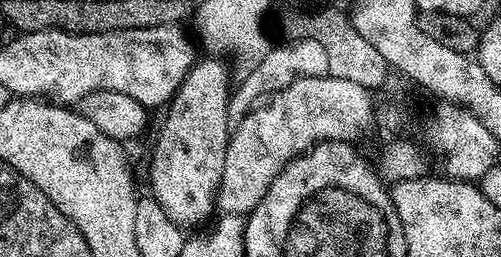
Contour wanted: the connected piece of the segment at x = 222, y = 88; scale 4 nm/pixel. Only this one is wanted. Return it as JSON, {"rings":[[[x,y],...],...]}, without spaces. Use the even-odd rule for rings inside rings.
{"rings":[[[197,59],[186,74],[182,86],[167,105],[168,117],[152,148],[150,196],[161,204],[162,210],[183,230],[199,229],[213,219],[212,211],[215,213],[218,208],[222,170],[226,166],[228,153],[228,68],[220,61],[223,59],[208,59],[212,60]]]}

